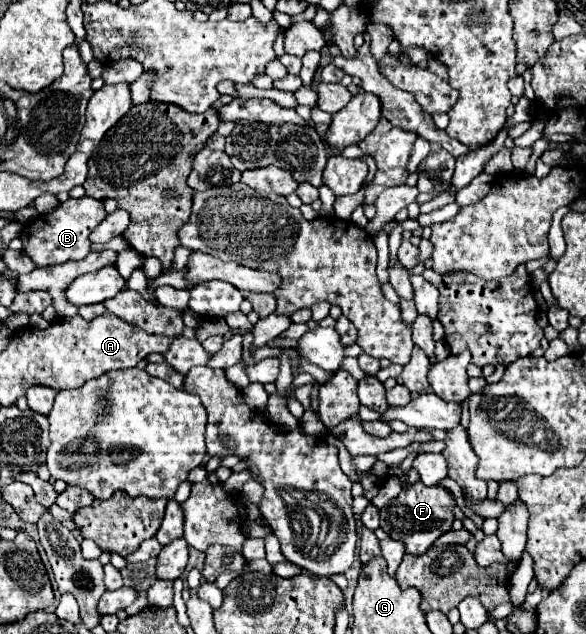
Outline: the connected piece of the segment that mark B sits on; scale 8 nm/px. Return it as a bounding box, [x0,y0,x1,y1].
[21,197,105,267]

